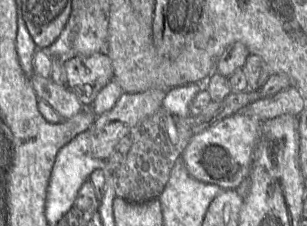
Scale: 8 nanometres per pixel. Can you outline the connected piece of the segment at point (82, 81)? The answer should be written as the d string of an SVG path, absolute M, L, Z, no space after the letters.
M107 53L69 56L64 66L67 87L84 107L90 107L98 93L113 80L113 67Z

